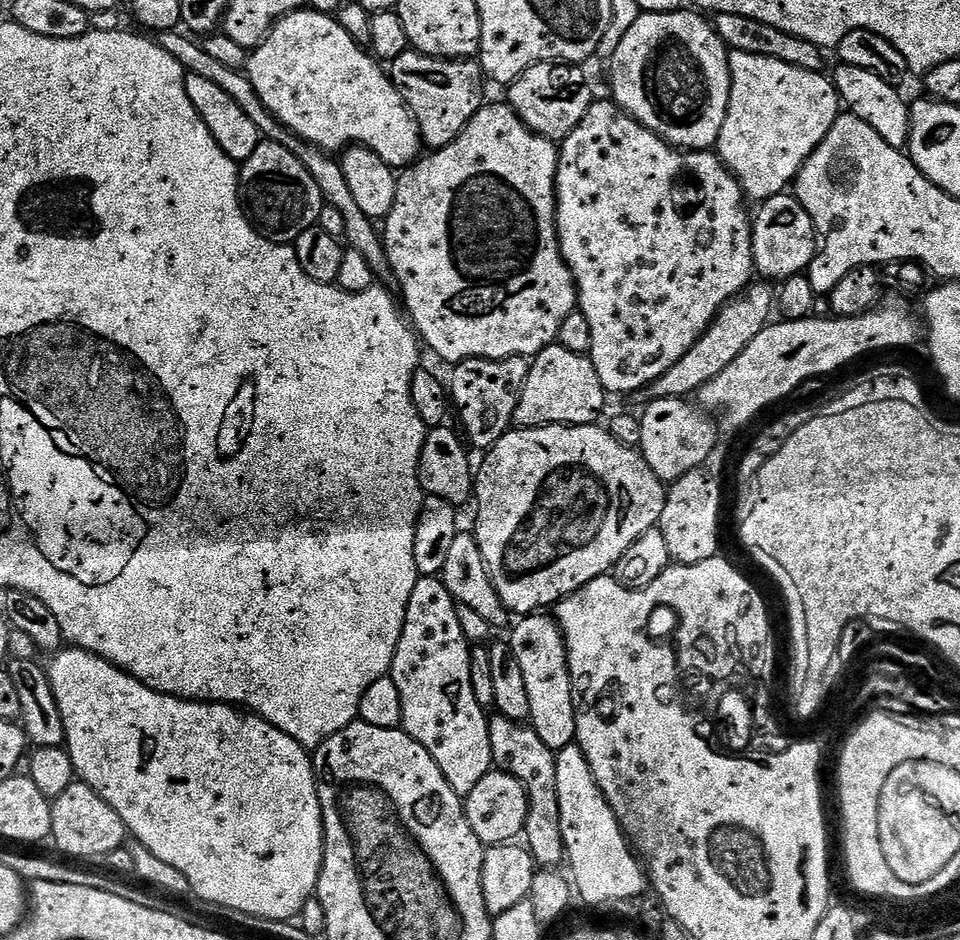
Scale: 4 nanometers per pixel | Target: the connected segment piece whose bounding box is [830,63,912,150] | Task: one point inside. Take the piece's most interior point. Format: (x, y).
(880, 104)

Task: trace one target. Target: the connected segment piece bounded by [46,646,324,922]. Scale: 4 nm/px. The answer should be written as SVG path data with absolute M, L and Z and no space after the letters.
M65 647L55 653L52 665L47 665L48 681L52 684L58 710L62 714L64 744L74 762L77 777L91 786L124 820L124 827L141 840L146 851L156 855L162 862L174 866L188 880L188 888L196 891L204 900L257 916L260 920L281 920L287 922L292 916L299 916L304 903L314 896L316 883L320 880L320 867L324 861L324 819L316 789L316 771L312 768L309 749L302 747L294 738L282 734L270 722L247 710L230 704L213 704L203 700L180 700L147 688L129 672L123 672L106 658L88 652L84 648Z

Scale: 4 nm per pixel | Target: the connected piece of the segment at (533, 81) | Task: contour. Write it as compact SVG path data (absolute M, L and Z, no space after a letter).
M545 62L530 66L507 89L507 103L520 115L531 132L553 142L563 142L565 138L586 118L590 106L594 103L592 88L588 85L588 76L583 67L567 62Z

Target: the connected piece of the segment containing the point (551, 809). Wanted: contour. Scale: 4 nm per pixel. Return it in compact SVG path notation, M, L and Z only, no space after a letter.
M496 714L489 719L488 729L493 765L499 771L518 778L528 795L528 813L522 833L528 853L541 869L559 869L560 863L565 863L566 853L562 842L562 810L558 806L556 753L542 742L542 738L538 738L536 731L527 723Z

